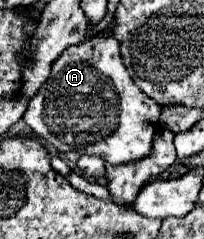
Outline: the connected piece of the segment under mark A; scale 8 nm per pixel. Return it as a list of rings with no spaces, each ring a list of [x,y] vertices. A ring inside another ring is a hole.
[[[96,34],[90,40],[66,48],[66,52],[54,62],[52,74],[48,82],[38,90],[36,96],[32,96],[28,110],[24,114],[24,122],[44,140],[48,140],[58,152],[70,152],[76,150],[78,154],[96,154],[108,164],[128,164],[142,160],[144,156],[150,156],[152,152],[152,138],[156,132],[156,126],[160,122],[162,106],[150,100],[130,78],[126,72],[118,42],[108,34]],[[82,110],[92,110],[92,126],[84,120],[80,114]]]

